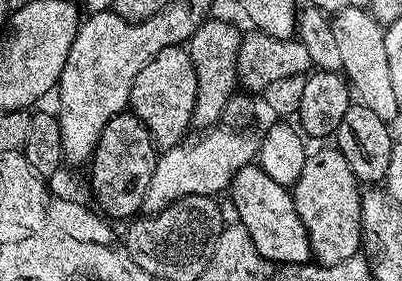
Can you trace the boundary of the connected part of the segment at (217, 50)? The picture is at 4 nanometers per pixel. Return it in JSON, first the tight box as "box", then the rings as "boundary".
{"box":[188,19,243,131],"boundary":[[[207,19],[190,36],[188,48],[192,67],[196,67],[196,107],[192,121],[199,125],[199,130],[205,131],[221,122],[224,103],[239,88],[236,55],[240,55],[242,34],[243,30],[230,21]]]}

